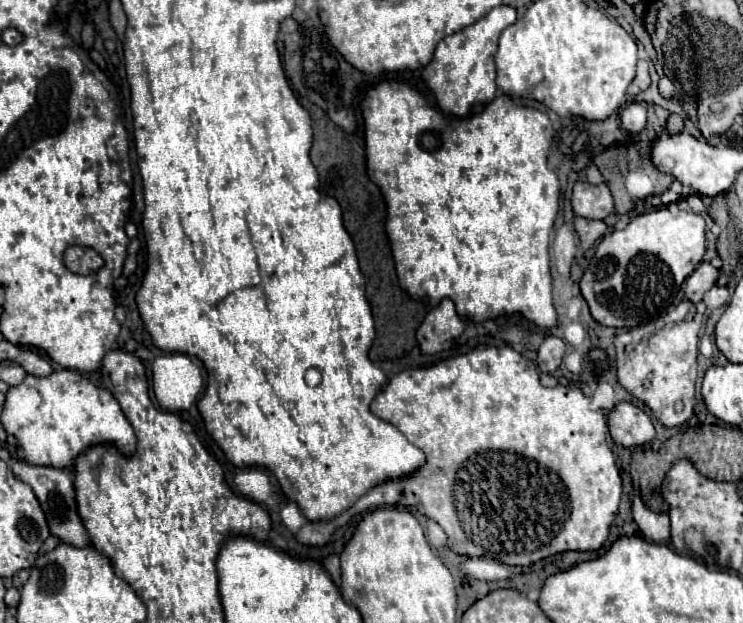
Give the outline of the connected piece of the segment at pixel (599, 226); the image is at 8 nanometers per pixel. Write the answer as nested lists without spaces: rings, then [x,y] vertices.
[[[575,217],[575,231],[581,239],[581,247],[583,249],[591,249],[595,245],[595,241],[607,231],[607,225],[603,221],[593,221],[593,219],[585,219],[585,217]]]

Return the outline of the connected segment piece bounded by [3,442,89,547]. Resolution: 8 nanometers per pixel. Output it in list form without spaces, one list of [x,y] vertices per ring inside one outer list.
[[[7,442],[3,447],[11,451],[11,455],[13,455],[13,459],[9,461],[9,465],[13,465],[13,473],[17,473],[17,477],[21,477],[21,481],[29,481],[29,485],[33,487],[37,499],[41,501],[41,507],[43,507],[45,517],[49,521],[51,533],[57,535],[65,543],[71,543],[71,545],[77,545],[77,547],[85,547],[89,543],[89,539],[87,539],[85,527],[83,527],[83,523],[79,519],[79,513],[77,513],[71,473],[67,473],[63,469],[55,469],[55,467],[35,467],[35,465],[21,463],[21,461],[15,459],[15,449],[13,447],[9,447]]]

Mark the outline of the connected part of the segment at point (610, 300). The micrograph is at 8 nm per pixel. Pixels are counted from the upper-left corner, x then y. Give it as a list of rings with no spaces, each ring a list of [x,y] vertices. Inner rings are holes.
[[[677,203],[637,215],[625,229],[605,235],[581,279],[581,293],[589,303],[593,319],[607,327],[635,327],[657,319],[673,303],[689,273],[693,273],[693,269],[703,261],[705,245],[705,221],[693,211],[681,211]]]

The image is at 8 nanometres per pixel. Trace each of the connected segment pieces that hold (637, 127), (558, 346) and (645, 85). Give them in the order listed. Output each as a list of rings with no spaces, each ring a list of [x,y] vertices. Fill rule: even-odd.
[[[637,103],[627,105],[623,109],[623,113],[621,113],[621,125],[623,125],[623,129],[627,129],[633,135],[639,133],[645,127],[643,113],[645,113],[645,107],[643,105],[637,105]]]
[[[547,335],[539,347],[539,355],[537,355],[537,367],[543,373],[553,373],[555,369],[559,369],[561,359],[567,351],[567,345],[563,339],[555,337],[555,335]]]
[[[639,61],[637,63],[637,77],[633,79],[633,83],[629,85],[629,95],[631,97],[637,97],[639,93],[643,93],[645,89],[649,89],[649,85],[651,85],[651,77],[649,77],[649,63],[647,61]]]

